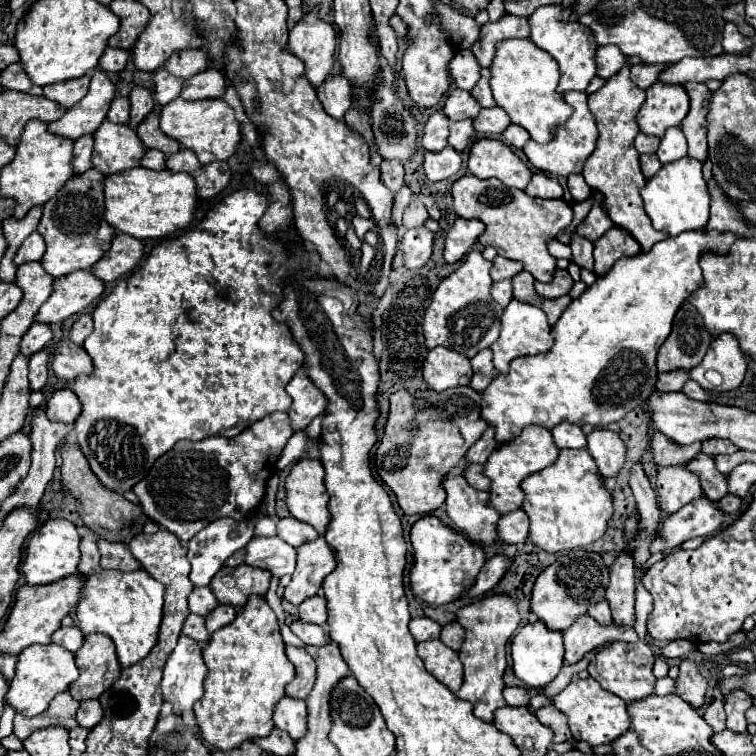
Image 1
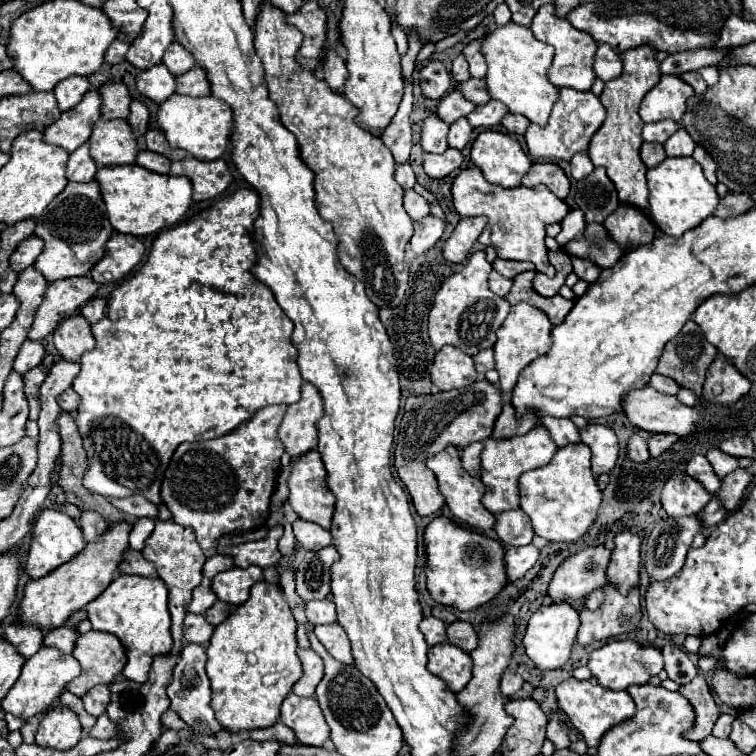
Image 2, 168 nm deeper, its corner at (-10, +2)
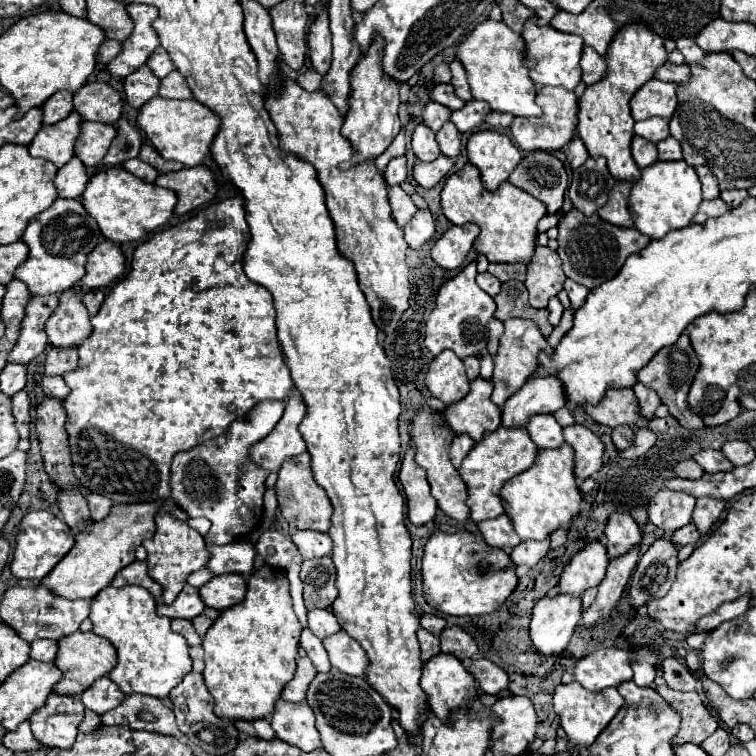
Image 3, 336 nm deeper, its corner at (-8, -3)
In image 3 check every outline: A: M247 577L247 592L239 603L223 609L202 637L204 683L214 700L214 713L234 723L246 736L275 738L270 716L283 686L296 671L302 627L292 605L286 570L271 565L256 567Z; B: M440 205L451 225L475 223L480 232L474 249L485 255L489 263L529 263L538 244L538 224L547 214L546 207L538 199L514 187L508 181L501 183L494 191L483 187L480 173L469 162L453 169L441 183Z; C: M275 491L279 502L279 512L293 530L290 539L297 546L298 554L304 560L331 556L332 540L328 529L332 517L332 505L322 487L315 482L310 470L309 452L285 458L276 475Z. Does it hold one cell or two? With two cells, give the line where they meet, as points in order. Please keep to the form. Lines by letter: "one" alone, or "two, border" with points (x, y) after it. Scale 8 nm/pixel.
A: two, border (268, 719), (262, 717), (252, 720), (234, 719), (231, 721)
B: one
C: two, border (293, 530), (310, 529), (327, 532)

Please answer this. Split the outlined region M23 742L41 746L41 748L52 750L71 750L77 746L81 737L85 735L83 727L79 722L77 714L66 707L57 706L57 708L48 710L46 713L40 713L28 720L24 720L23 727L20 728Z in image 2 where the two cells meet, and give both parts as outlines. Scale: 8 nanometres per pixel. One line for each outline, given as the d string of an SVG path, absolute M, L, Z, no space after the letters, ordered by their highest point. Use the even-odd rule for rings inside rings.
M66 707L48 710L39 722L35 733L35 743L41 748L52 750L71 750L85 735L77 714Z
M40 713L32 718L28 718L28 720L24 720L23 727L20 728L23 742L27 744L35 743L35 733L37 732L37 729L39 727L39 722L41 722L44 717L45 713Z

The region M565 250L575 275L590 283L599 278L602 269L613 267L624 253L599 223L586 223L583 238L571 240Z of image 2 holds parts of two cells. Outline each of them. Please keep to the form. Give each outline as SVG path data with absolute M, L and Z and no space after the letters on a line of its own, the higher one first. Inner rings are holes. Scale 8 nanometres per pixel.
M586 223L583 238L571 240L565 250L568 254L591 259L602 269L613 267L624 253L611 241L606 228L599 223Z
M569 254L569 257L573 265L573 272L575 272L575 275L579 276L580 279L593 283L599 278L602 268L597 266L591 259L581 258L574 254Z

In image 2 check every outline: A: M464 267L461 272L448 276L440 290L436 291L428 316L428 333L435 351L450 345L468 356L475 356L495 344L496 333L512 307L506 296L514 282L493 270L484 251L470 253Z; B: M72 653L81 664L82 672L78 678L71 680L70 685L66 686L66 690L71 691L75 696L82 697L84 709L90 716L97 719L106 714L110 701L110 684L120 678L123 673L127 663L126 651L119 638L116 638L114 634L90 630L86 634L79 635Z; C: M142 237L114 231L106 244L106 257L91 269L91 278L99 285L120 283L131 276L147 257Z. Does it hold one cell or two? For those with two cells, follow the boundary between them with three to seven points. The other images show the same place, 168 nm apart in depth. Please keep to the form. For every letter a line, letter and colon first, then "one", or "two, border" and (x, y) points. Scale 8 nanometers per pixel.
A: two, border (492, 269), (488, 273), (488, 286), (499, 296), (505, 297)
B: two, border (109, 685), (96, 685), (81, 696)
C: one

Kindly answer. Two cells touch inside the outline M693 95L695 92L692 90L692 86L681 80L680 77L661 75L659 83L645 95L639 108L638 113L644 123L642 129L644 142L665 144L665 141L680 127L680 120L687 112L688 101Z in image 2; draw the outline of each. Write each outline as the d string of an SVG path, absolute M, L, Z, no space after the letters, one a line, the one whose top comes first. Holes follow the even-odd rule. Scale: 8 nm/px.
M661 75L659 83L643 98L639 116L643 123L671 120L680 123L688 101L695 95L692 86L673 75Z
M671 120L644 123L642 129L642 139L644 142L663 145L673 133L677 132L679 127L680 123Z

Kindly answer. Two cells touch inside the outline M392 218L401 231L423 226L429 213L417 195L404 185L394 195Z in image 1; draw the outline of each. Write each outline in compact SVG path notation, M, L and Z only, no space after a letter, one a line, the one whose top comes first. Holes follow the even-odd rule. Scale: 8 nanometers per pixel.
M404 185L402 188L396 192L394 195L394 203L392 208L392 218L394 220L394 224L401 231L402 227L402 216L407 207L407 204L411 201L411 198L415 196L415 193L412 192L407 185Z
M417 195L411 198L402 216L403 230L421 227L429 218L427 208L418 199Z

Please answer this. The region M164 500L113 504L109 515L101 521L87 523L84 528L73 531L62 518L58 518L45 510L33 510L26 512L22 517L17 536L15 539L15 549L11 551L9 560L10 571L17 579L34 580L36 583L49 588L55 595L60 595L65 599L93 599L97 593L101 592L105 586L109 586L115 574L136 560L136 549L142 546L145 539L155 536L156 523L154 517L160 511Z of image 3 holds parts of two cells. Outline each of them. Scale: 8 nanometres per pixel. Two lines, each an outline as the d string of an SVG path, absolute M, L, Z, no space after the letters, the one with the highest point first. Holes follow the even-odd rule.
M164 500L113 504L109 515L101 521L87 523L84 528L75 531L75 543L69 553L55 565L47 577L39 584L49 588L55 595L65 599L93 599L105 586L109 586L115 574L136 560L136 549L145 539L155 536L154 517L160 511Z
M45 510L27 511L20 522L15 539L17 545L11 551L11 560L9 560L10 571L17 579L31 579L40 583L73 548L75 531L71 530L62 518Z

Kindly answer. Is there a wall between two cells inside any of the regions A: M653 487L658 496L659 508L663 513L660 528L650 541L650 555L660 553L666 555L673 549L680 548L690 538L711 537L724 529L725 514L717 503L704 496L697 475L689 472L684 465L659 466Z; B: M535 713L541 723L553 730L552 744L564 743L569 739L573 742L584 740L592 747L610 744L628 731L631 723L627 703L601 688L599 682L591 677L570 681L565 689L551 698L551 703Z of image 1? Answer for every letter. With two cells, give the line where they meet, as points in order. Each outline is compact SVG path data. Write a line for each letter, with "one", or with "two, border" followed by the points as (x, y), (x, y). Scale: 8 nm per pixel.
A: two, border (703, 495), (689, 501), (673, 513), (663, 516)
B: two, border (552, 702), (564, 715), (572, 738)

